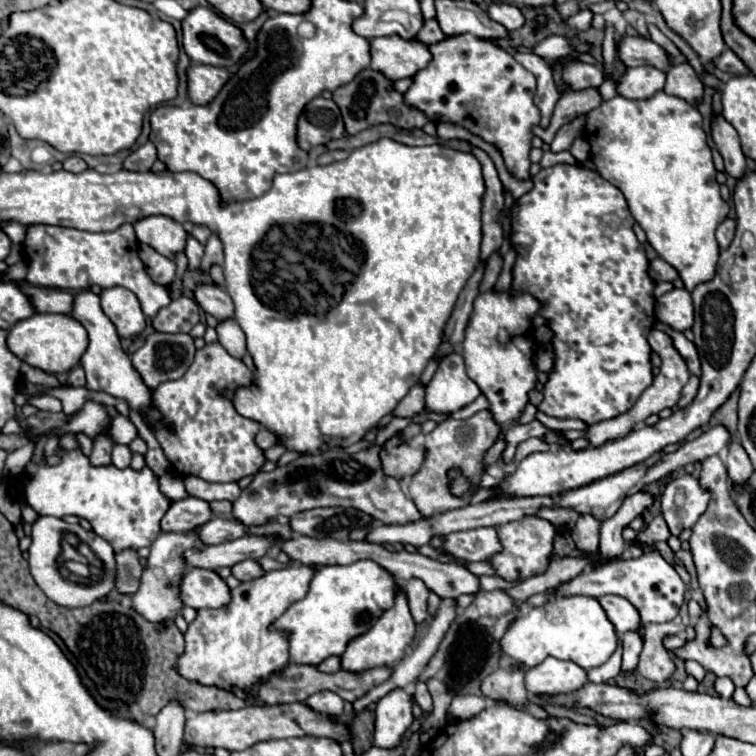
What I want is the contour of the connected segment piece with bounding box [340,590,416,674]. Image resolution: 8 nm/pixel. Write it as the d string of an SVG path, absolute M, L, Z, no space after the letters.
M400 590L394 606L390 610L386 610L368 632L364 632L348 642L344 654L340 656L340 670L348 670L352 674L362 674L364 670L372 670L378 666L392 666L396 660L404 658L410 644L414 642L414 634L416 634L416 624L408 612L406 594Z

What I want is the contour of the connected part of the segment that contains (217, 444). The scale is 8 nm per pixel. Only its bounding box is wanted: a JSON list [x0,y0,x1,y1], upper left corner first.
[140,342,266,482]

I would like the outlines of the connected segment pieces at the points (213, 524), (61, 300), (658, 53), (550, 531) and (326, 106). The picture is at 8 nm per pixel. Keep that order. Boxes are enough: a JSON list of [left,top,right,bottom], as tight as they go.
[[194,518,244,544],[18,284,72,314],[616,36,668,70],[490,516,556,578],[296,96,344,150]]

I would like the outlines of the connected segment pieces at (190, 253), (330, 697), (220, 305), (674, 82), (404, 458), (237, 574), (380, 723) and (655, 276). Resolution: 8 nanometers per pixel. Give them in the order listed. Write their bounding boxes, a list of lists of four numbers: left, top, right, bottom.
[[184,236,204,270],[304,690,342,716],[194,284,234,318],[664,62,704,106],[380,432,426,480],[232,560,264,580],[374,688,412,748],[648,258,678,282]]

